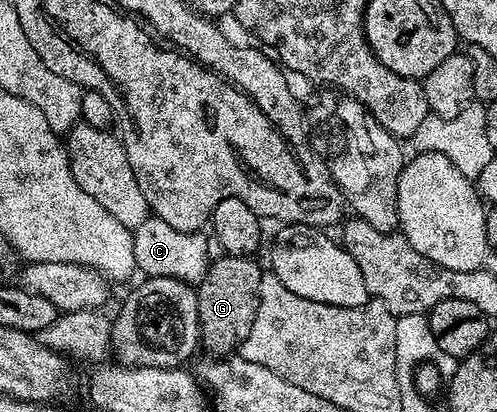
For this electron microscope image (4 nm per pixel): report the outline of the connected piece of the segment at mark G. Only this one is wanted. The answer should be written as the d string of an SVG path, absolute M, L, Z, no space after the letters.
M219 255L211 263L206 272L205 280L197 285L198 293L198 339L203 349L210 351L214 358L226 358L241 349L244 338L248 338L252 330L252 322L256 322L256 314L260 306L260 282L264 275L264 268L257 264L257 259L248 256Z

